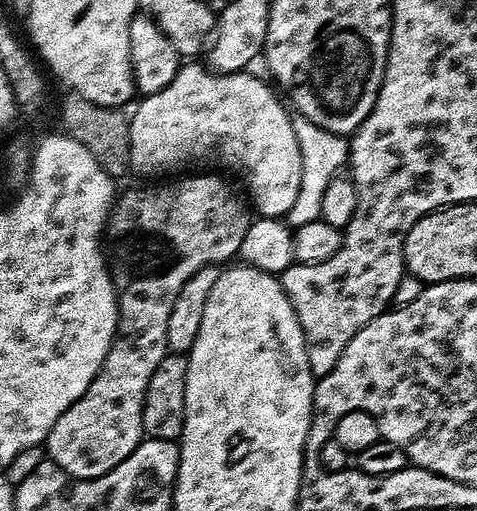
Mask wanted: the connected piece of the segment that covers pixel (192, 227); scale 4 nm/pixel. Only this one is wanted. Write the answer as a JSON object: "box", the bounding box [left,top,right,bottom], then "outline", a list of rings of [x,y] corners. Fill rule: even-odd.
{"box":[43,172,251,478],"outline":[[[193,172],[170,181],[173,182],[170,186],[149,184],[146,190],[129,190],[126,194],[124,191],[113,203],[113,215],[107,223],[107,238],[117,247],[113,254],[111,250],[107,265],[113,276],[113,287],[117,289],[117,334],[85,395],[75,400],[75,404],[71,404],[71,408],[67,408],[67,412],[55,420],[43,443],[43,450],[49,453],[46,454],[48,461],[63,468],[63,472],[72,478],[103,476],[127,460],[131,452],[135,452],[145,433],[143,400],[147,383],[151,381],[159,360],[163,360],[169,350],[167,320],[171,316],[171,304],[175,304],[175,296],[183,292],[183,284],[187,284],[187,280],[191,280],[199,268],[228,263],[228,258],[240,251],[243,236],[247,236],[251,221],[250,207],[240,193],[237,195],[223,179],[213,174],[216,173]]]}

